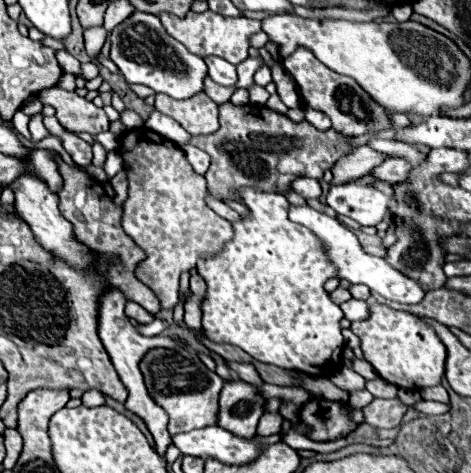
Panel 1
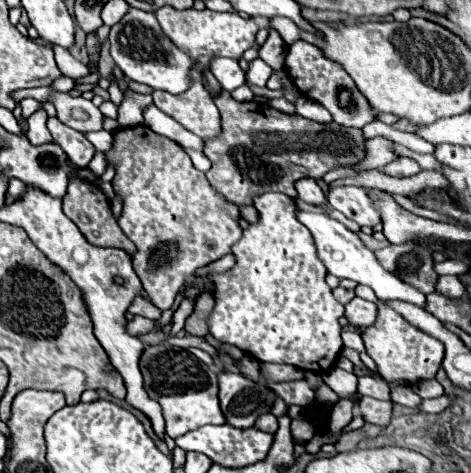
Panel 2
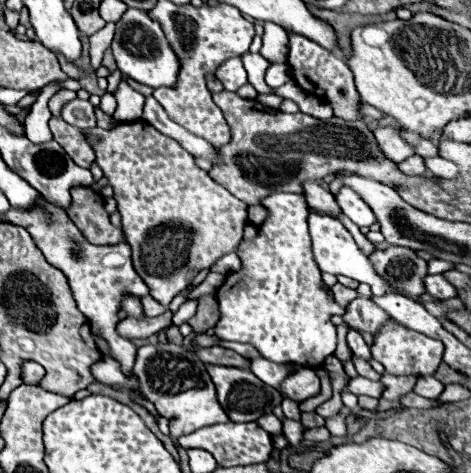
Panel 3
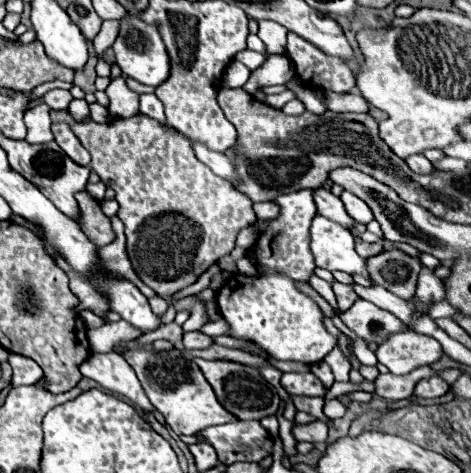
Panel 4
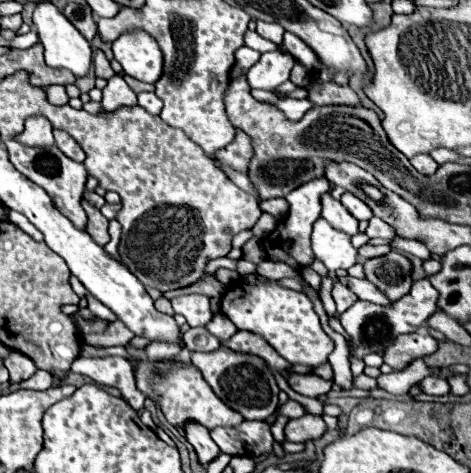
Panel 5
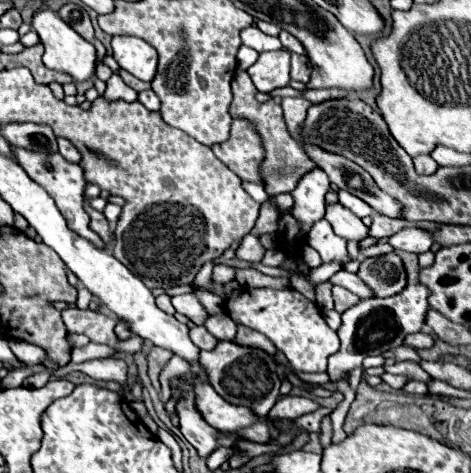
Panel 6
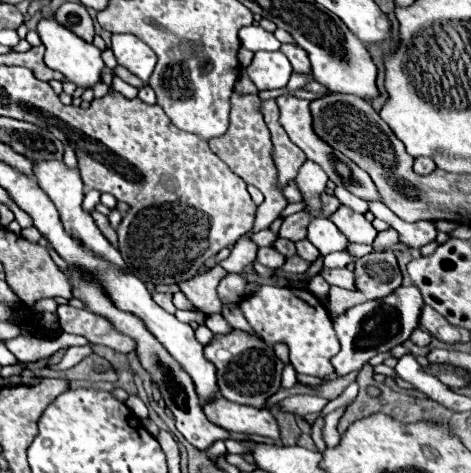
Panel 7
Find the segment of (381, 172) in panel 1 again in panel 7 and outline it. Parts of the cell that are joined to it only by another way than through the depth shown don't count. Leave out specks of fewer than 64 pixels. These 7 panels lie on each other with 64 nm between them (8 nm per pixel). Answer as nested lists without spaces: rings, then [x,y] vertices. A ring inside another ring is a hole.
[[[420,156],[420,158],[416,158],[414,160],[414,170],[418,172],[418,174],[432,174],[434,170],[436,170],[436,164],[434,164],[434,160],[432,158],[428,158],[428,156]]]

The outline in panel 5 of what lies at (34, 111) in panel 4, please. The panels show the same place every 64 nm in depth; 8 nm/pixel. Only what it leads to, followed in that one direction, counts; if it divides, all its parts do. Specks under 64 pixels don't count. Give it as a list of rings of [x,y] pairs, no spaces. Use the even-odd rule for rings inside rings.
[[[40,114],[28,116],[26,128],[20,136],[16,136],[16,140],[22,142],[22,144],[32,144],[32,146],[52,146],[54,136],[52,136],[50,120],[40,116]]]

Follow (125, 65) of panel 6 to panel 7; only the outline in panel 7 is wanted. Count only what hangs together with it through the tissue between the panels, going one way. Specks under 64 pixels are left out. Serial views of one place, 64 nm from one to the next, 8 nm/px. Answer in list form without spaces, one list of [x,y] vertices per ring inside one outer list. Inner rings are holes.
[[[112,34],[112,52],[120,66],[148,82],[156,64],[156,54],[148,44],[132,34]]]

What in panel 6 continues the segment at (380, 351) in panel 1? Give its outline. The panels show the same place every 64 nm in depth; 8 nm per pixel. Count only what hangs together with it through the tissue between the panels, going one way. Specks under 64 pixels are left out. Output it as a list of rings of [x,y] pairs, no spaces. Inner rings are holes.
[[[416,332],[416,334],[410,334],[404,338],[404,344],[414,348],[414,350],[420,350],[420,348],[432,348],[434,346],[434,338],[430,334],[424,334],[424,332]]]

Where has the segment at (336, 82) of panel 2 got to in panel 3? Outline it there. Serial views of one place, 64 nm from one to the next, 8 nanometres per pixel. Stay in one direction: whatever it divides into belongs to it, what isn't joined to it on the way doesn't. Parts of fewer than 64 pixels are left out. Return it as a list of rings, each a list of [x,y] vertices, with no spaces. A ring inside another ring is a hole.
[[[292,34],[290,44],[288,44],[288,66],[292,70],[294,82],[306,94],[312,94],[312,96],[328,102],[332,106],[334,116],[340,116],[346,122],[362,118],[362,114],[360,114],[360,106],[362,106],[360,94],[354,88],[354,78],[352,78],[350,68],[346,66],[346,62],[340,56],[336,56],[334,52],[318,46],[316,42],[312,42],[312,40],[308,40],[300,34]]]

